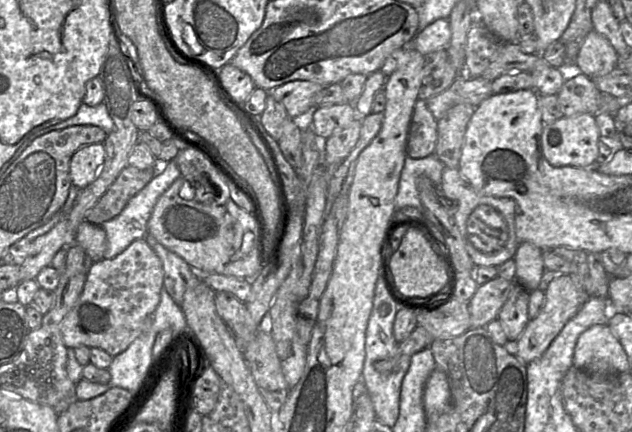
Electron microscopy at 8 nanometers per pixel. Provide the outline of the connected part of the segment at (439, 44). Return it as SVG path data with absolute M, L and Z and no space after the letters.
M437 19L419 31L410 41L407 49L416 49L422 55L446 49L451 39L451 29L448 19Z

